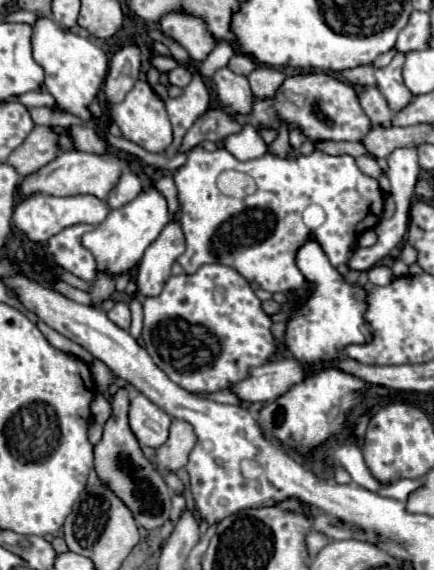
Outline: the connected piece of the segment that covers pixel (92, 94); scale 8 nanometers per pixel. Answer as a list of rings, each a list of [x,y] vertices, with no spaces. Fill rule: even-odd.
[[[39,18],[33,28],[33,58],[45,70],[45,88],[55,98],[57,108],[81,118],[83,122],[93,120],[89,104],[99,96],[107,74],[105,52],[91,40],[65,32],[53,18]]]

